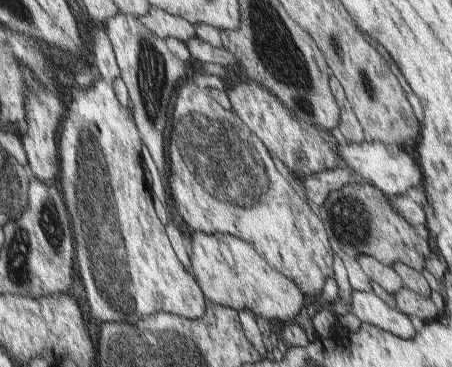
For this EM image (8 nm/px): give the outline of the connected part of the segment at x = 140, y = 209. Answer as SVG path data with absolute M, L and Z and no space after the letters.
M92 24L90 29L96 43L94 52L90 57L91 61L99 67L99 71L102 76L96 79L93 86L90 88L74 88L71 93L72 99L69 101L69 114L66 115L64 120L61 134L60 134L60 160L62 160L62 177L60 178L63 186L64 195L66 196L66 202L68 202L68 208L70 208L70 214L72 214L72 222L74 222L74 229L76 232L76 247L78 248L77 263L81 267L82 282L87 289L87 296L89 297L89 305L91 307L92 315L96 320L107 323L108 321L130 321L131 323L140 324L144 317L153 316L154 314L161 315L163 312L172 313L176 316L186 317L187 319L198 320L202 316L207 315L208 301L204 296L202 289L199 287L198 281L192 276L191 271L186 270L172 246L170 246L170 240L168 240L168 234L164 232L164 222L160 220L158 212L156 212L156 206L154 206L154 198L152 198L152 192L148 190L148 180L146 180L146 170L142 166L142 148L144 148L144 142L142 142L142 136L140 136L140 128L135 120L134 112L128 110L116 89L114 88L114 82L117 78L123 76L119 60L115 50L115 44L112 42L111 36L105 26L98 24Z

